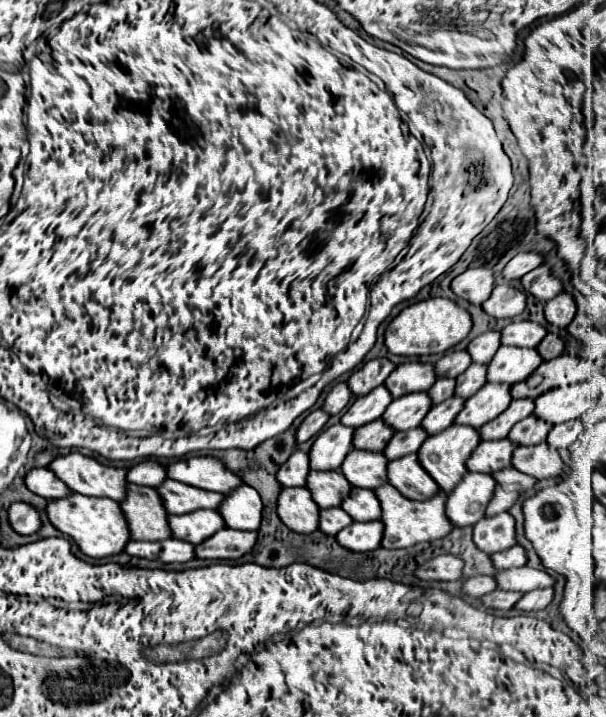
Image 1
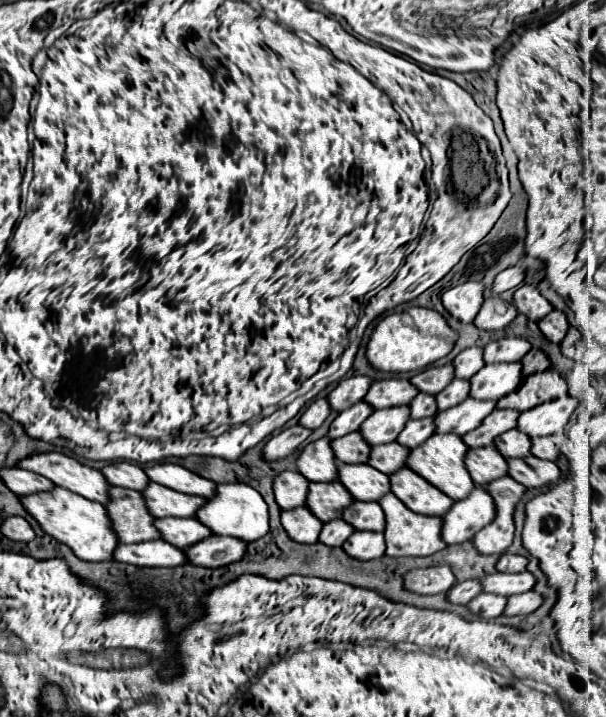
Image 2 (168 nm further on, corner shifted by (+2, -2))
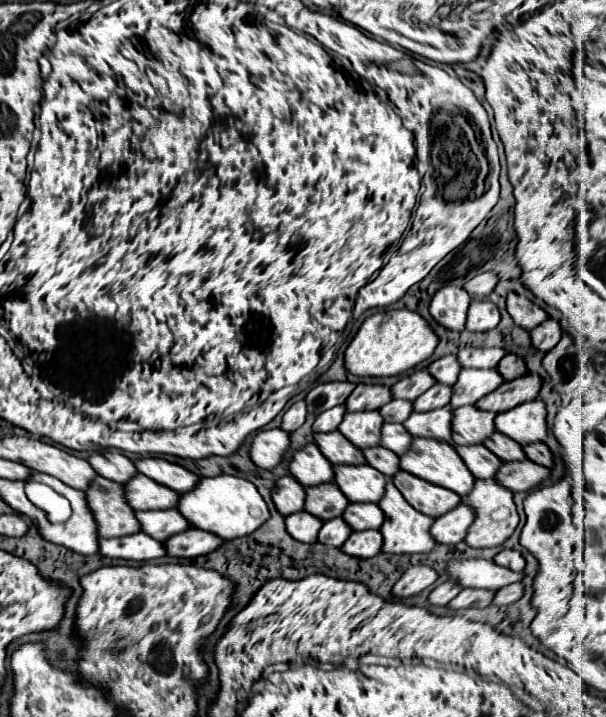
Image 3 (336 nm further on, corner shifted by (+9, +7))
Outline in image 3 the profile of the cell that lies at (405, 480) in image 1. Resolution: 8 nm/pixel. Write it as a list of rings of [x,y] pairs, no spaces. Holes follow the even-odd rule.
[[[400,471],[394,479],[394,485],[400,489],[404,499],[420,513],[430,517],[442,517],[450,509],[454,509],[460,503],[460,495],[454,491],[448,491],[444,487],[436,487],[432,483],[426,483],[406,471]]]

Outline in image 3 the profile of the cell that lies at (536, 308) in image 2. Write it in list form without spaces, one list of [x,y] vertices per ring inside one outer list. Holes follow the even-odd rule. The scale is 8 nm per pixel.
[[[516,293],[508,295],[506,305],[508,305],[508,313],[514,319],[514,323],[526,331],[532,331],[536,325],[540,325],[542,321],[548,319],[548,315],[538,305],[534,305],[532,301],[528,301]]]

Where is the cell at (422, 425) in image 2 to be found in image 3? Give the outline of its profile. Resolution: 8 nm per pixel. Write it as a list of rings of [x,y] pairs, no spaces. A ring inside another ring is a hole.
[[[384,423],[382,427],[382,437],[378,445],[390,449],[396,455],[404,455],[408,451],[408,445],[412,443],[412,437],[400,423]]]

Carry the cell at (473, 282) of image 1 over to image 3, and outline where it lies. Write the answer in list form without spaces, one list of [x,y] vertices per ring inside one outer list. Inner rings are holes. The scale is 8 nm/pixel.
[[[446,285],[432,297],[430,315],[450,331],[464,331],[470,301],[472,297],[462,287]]]

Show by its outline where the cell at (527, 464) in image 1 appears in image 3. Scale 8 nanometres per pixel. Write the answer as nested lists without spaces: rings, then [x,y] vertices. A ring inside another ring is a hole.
[[[530,459],[526,461],[514,461],[514,463],[502,463],[500,471],[496,473],[496,481],[510,489],[512,493],[530,491],[538,487],[550,471],[542,465],[534,465]]]

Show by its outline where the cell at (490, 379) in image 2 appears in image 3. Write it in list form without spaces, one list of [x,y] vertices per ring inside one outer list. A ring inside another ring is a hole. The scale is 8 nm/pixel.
[[[462,369],[458,381],[452,387],[450,405],[454,409],[462,405],[474,405],[478,399],[492,393],[502,383],[504,379],[496,369]]]

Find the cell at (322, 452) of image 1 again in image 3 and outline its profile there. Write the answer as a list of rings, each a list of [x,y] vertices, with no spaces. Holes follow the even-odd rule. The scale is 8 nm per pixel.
[[[314,443],[298,449],[288,465],[290,475],[304,487],[322,485],[328,481],[334,481],[334,469],[330,461],[322,453],[318,453],[318,447]]]

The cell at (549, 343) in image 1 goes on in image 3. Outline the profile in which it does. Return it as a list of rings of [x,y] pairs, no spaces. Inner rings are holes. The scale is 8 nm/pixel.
[[[508,353],[508,355],[502,357],[502,361],[496,367],[496,371],[504,377],[504,381],[512,381],[512,379],[518,379],[518,377],[522,377],[522,375],[528,373],[524,361],[520,357],[514,357],[512,353]]]

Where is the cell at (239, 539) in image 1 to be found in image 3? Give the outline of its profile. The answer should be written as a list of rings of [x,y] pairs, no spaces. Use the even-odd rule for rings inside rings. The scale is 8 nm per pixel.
[[[194,527],[164,541],[166,553],[170,557],[182,557],[182,559],[194,559],[194,557],[208,555],[208,553],[216,551],[216,547],[220,547],[220,545],[222,545],[220,537],[214,537],[212,533],[206,533],[206,531],[200,531]]]

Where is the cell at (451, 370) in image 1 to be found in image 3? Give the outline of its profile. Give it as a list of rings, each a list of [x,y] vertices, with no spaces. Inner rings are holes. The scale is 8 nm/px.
[[[420,369],[408,377],[402,377],[396,385],[390,387],[392,399],[406,399],[406,401],[414,401],[416,397],[420,397],[426,389],[430,389],[434,385],[432,375],[428,375],[426,369]]]

